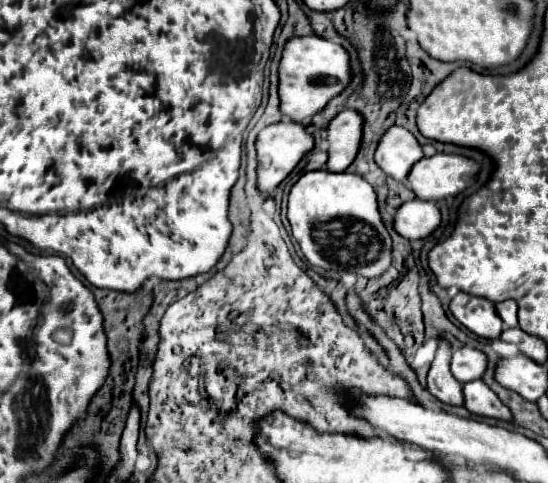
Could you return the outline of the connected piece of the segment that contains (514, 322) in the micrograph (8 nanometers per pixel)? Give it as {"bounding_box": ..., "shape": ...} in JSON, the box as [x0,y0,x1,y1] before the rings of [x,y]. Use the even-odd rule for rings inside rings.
{"bounding_box":[496,300,518,328],"shape":[[[504,300],[504,302],[498,302],[496,304],[496,310],[498,310],[498,316],[502,318],[502,322],[510,328],[518,326],[518,304],[514,300]]]}

